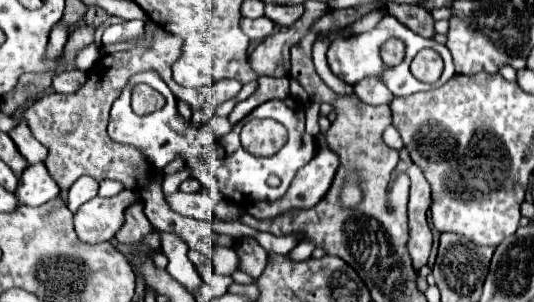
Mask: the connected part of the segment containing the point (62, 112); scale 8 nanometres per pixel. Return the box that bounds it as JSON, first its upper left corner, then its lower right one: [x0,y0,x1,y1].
[22,23,242,190]

